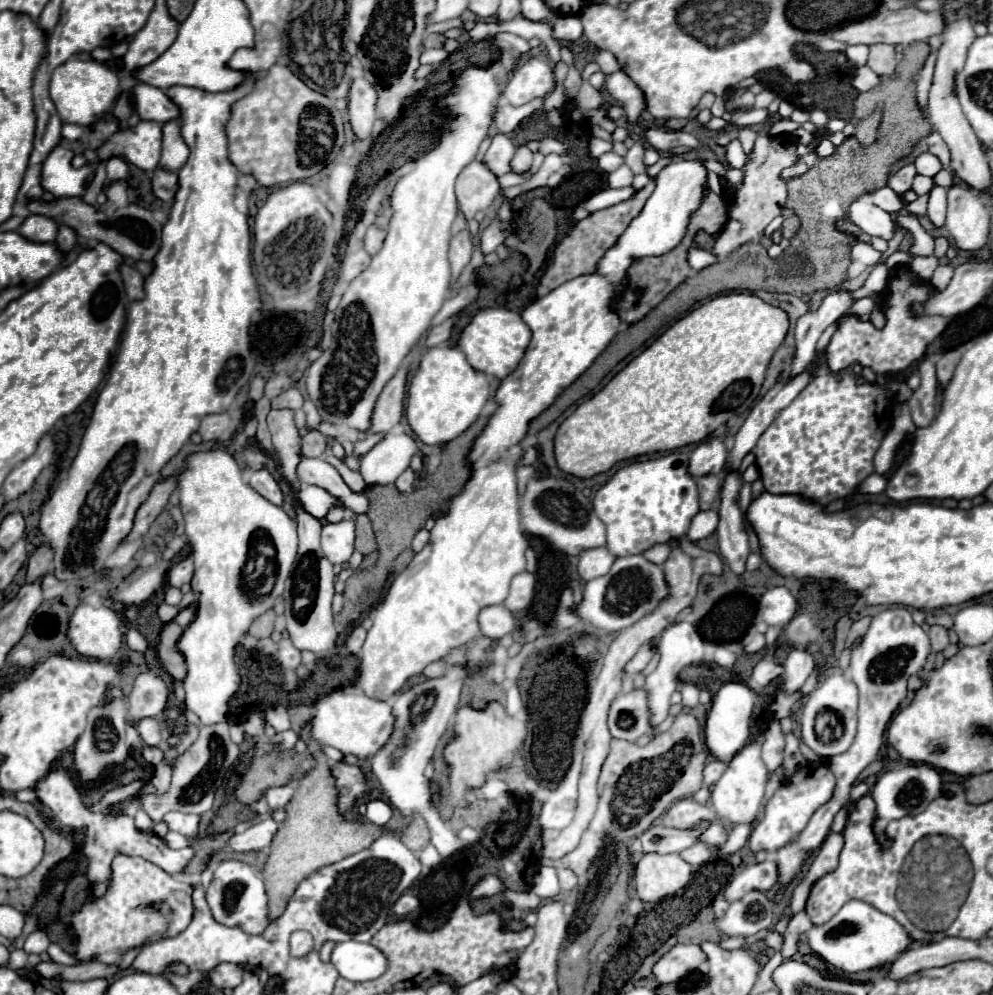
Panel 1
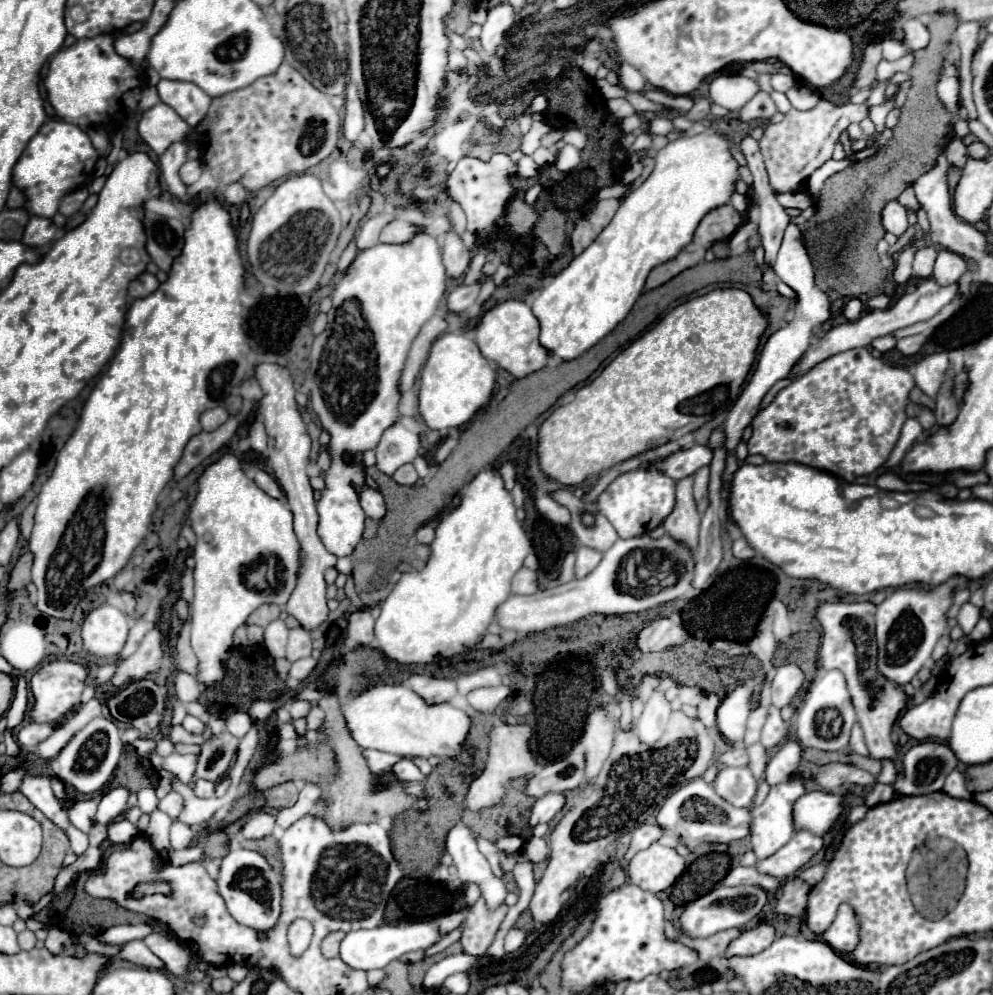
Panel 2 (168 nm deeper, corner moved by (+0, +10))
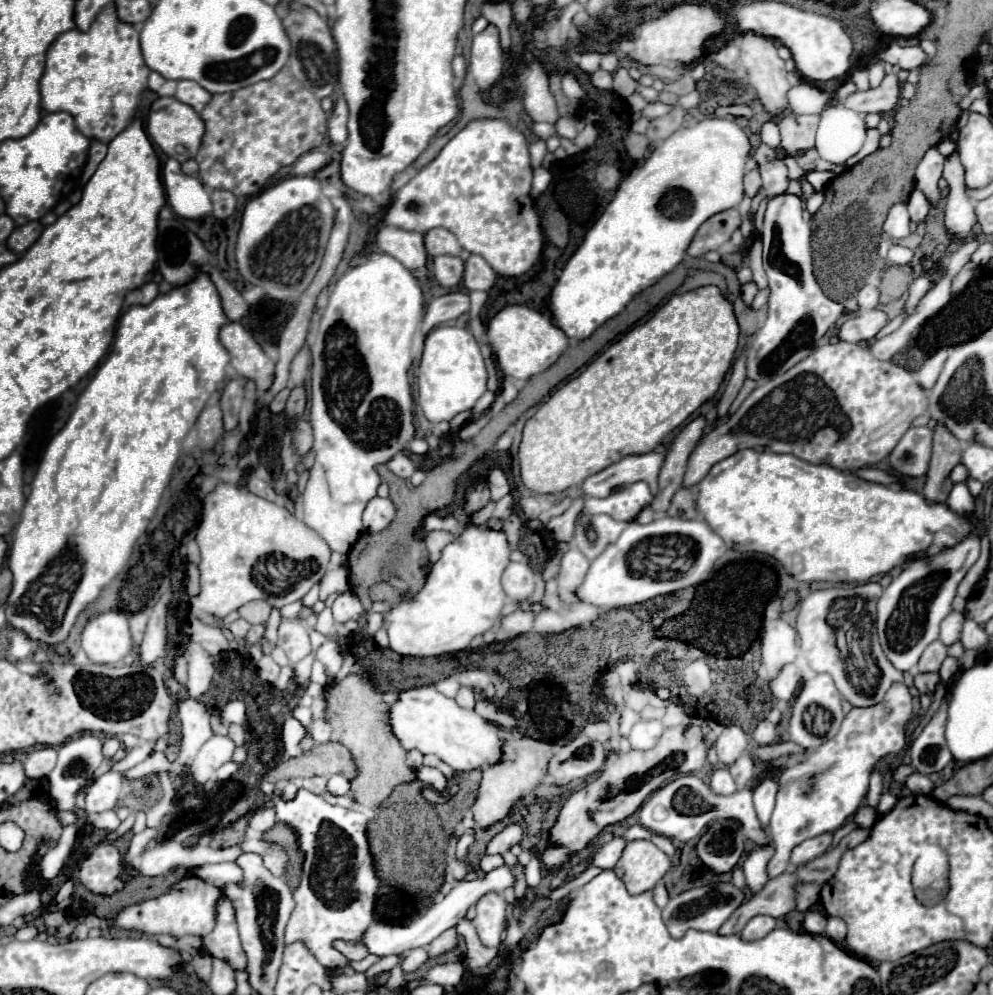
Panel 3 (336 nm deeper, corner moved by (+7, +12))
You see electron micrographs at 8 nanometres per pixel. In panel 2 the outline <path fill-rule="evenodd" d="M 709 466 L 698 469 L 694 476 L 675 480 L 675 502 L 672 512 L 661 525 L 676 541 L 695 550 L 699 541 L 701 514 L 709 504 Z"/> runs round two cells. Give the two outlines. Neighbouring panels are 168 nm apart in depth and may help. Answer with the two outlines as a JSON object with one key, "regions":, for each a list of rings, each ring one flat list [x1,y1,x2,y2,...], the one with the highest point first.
{"regions":[[[709,466,698,469,694,473,693,496,697,507,697,512,703,514,709,504,708,483,710,478]],[[693,476,675,480,674,506,661,525,676,541,683,542,695,550,699,541,701,513,697,512,693,481]]]}

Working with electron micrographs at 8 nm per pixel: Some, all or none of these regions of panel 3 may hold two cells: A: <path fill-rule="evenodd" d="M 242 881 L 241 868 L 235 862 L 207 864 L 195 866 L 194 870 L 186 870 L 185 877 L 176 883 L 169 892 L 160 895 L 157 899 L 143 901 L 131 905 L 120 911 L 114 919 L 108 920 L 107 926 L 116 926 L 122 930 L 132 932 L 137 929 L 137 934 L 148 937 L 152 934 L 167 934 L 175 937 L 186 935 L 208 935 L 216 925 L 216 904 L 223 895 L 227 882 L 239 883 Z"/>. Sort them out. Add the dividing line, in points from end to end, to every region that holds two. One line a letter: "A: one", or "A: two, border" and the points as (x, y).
A: one

